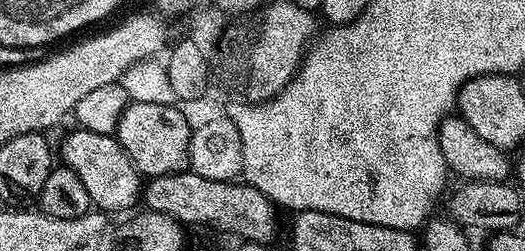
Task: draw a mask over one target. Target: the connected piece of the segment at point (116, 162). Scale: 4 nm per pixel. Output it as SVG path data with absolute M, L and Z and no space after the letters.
M74 128L62 142L60 162L72 172L76 172L76 176L80 176L91 203L99 211L126 210L129 206L139 205L140 195L144 189L143 175L138 173L114 134Z

